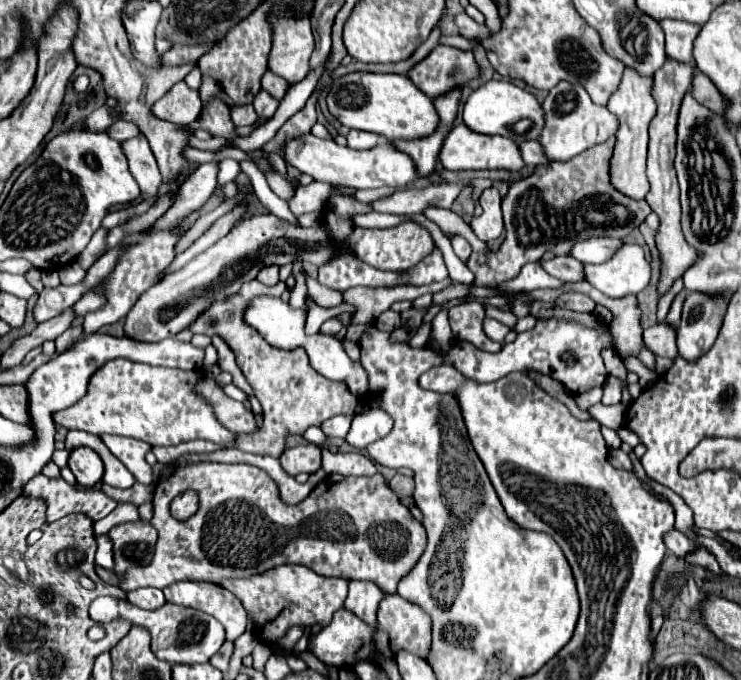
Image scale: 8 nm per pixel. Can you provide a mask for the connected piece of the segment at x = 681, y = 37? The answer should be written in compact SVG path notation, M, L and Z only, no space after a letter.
M664 19L660 25L666 33L666 57L680 63L690 63L692 43L700 31L700 25L694 27L692 23L678 23L672 19Z

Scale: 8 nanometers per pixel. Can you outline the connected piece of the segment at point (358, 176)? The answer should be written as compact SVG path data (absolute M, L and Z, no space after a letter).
M304 133L296 139L288 139L282 143L282 157L288 165L296 167L300 173L310 175L314 181L356 189L372 189L384 185L396 187L418 179L418 171L414 171L412 159L408 155L402 155L400 151L394 151L390 143L382 143L366 151L356 151L350 147L340 147L332 139L320 139L314 137L312 133Z

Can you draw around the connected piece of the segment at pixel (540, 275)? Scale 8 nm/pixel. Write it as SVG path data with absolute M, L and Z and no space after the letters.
M528 263L520 271L518 277L498 285L496 288L501 291L532 291L535 289L552 288L560 289L564 287L564 281L550 277L538 263Z

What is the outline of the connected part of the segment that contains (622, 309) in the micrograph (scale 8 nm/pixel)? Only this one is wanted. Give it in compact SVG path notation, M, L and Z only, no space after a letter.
M576 283L572 291L586 293L594 299L594 303L602 303L606 309L612 311L610 331L614 335L614 351L624 361L628 357L638 357L644 349L642 343L642 327L640 327L640 307L636 295L626 295L620 299L610 299L600 291L594 291L588 283Z

